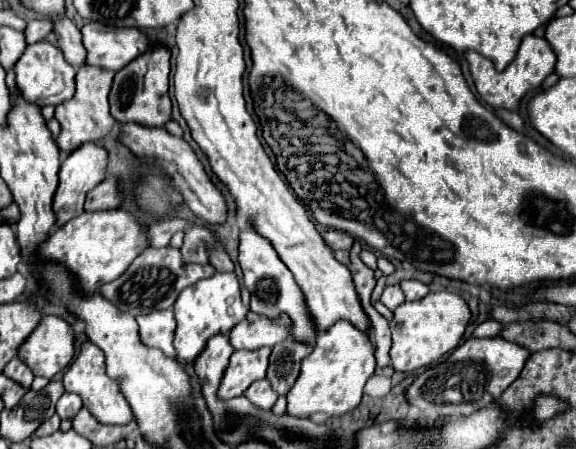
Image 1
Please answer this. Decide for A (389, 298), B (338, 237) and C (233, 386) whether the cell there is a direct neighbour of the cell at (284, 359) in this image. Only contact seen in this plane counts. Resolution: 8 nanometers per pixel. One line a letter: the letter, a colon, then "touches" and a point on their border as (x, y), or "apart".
A: apart
B: apart
C: touches (268, 362)

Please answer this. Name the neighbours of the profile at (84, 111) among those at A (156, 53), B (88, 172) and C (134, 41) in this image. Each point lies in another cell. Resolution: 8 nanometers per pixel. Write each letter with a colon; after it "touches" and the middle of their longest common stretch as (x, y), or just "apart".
A: touches (108, 101)
B: touches (81, 144)
C: touches (101, 67)

